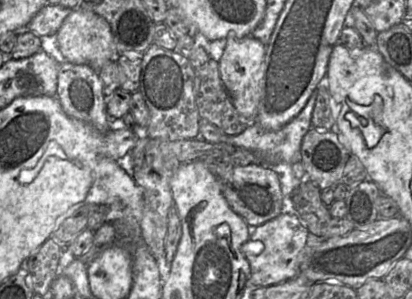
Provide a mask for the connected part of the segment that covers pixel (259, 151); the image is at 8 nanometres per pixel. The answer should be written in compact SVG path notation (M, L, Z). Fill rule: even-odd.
M317 89L300 113L282 128L266 130L257 122L252 122L240 134L229 136L225 143L254 152L268 166L292 164L299 159L302 139L312 127L316 97Z

